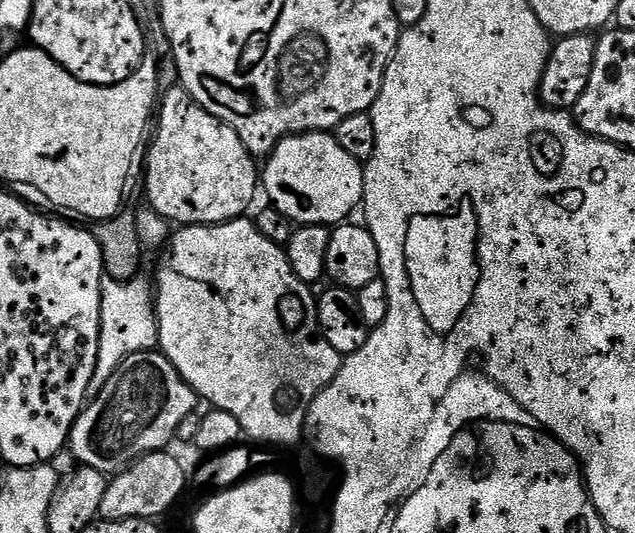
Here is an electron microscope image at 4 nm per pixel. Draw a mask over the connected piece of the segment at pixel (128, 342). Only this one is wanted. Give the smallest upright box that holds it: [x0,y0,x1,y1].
[90,276,157,395]

